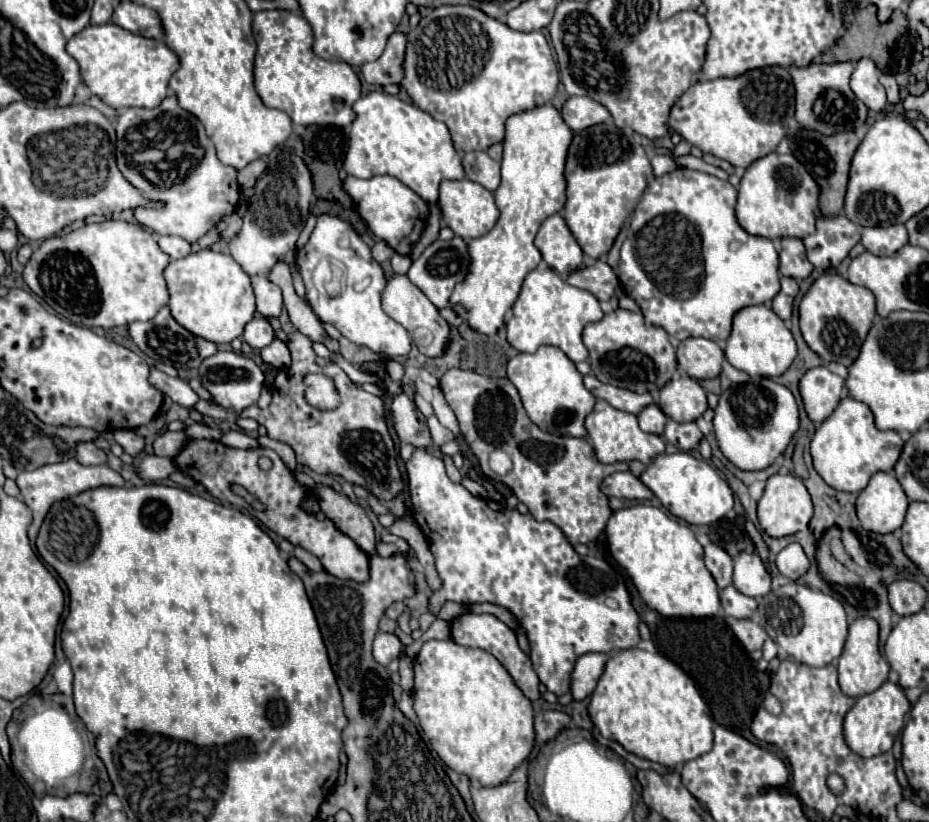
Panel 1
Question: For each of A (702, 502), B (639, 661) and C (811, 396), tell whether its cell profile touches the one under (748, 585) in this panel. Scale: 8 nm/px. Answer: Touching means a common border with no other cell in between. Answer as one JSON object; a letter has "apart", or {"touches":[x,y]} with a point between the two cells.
{"A":"apart","B":"apart","C":"apart"}

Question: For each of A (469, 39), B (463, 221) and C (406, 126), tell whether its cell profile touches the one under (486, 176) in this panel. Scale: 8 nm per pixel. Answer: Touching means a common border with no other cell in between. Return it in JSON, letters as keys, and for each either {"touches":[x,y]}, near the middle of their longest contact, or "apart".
{"A":{"touches":[474,150]},"B":{"touches":[479,183]},"C":{"touches":[463,165]}}

